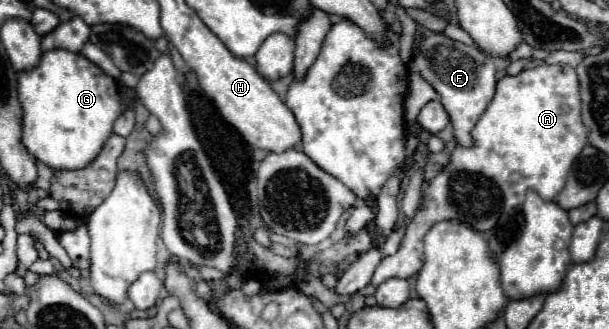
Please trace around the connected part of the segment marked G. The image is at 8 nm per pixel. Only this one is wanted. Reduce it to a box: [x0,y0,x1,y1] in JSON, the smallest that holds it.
[19,50,121,170]

